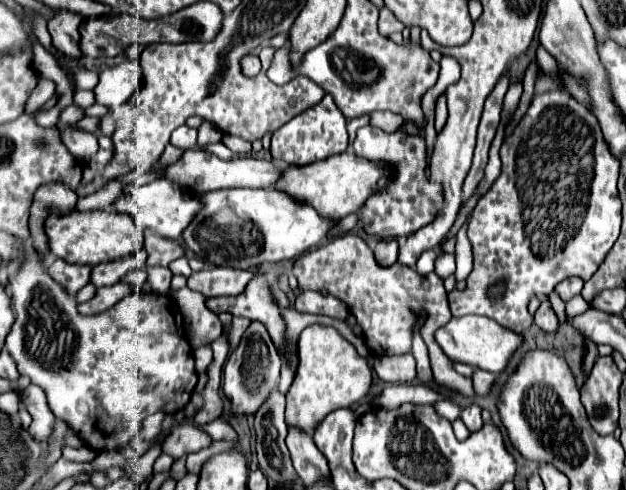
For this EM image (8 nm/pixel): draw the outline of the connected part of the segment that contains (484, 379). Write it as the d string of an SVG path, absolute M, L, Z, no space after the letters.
M477 371L473 373L473 385L475 385L475 393L479 397L487 397L495 385L495 375L487 373L487 371Z

